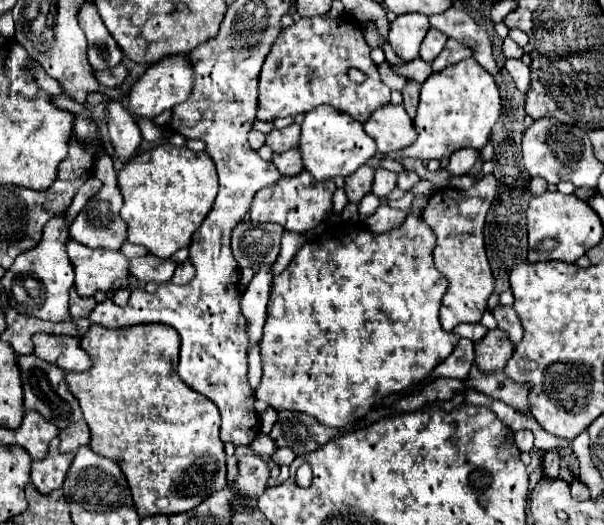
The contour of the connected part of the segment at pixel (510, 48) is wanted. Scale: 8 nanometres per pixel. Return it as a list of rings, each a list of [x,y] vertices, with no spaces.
[[[506,38],[506,40],[504,40],[502,52],[504,52],[506,58],[522,58],[522,54],[524,54],[524,50],[522,50],[512,38]]]

